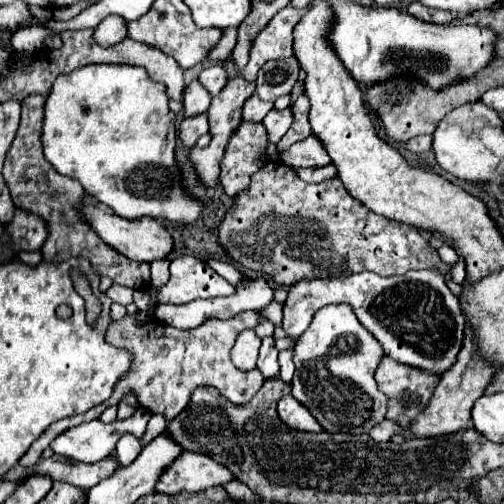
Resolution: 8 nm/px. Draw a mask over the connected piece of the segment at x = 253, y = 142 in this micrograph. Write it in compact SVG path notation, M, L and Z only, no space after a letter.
M241 122L233 132L225 156L221 160L221 186L233 198L237 192L248 188L251 174L255 174L265 162L265 150L269 146L269 134L263 122Z

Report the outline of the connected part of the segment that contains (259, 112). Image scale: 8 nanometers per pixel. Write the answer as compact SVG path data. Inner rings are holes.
M253 94L243 106L243 118L245 120L263 120L271 108L273 108L271 102L261 102L259 96Z

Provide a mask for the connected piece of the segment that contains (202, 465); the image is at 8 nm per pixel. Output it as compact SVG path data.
M185 452L163 472L159 478L155 490L163 494L175 494L175 492L201 492L203 488L211 486L225 486L233 480L235 476L231 474L229 468L223 464L215 462L209 456L195 454L195 452Z

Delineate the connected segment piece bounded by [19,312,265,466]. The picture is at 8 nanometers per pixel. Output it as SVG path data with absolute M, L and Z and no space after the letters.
M241 312L229 320L209 318L193 330L179 330L179 328L173 328L173 326L163 324L159 320L149 320L145 326L131 326L131 314L123 316L119 322L111 322L111 326L107 328L107 344L111 344L111 346L119 344L129 354L133 354L129 372L123 374L119 378L119 382L113 386L113 394L107 402L87 410L85 414L63 418L63 420L51 424L43 432L43 436L39 436L39 440L35 440L35 444L31 444L31 448L25 452L25 456L19 460L19 464L33 466L41 458L41 452L49 446L49 442L57 434L61 434L63 430L77 426L81 422L99 418L105 408L115 406L121 400L121 396L127 392L133 392L139 398L141 408L149 410L151 414L163 414L167 420L173 420L189 404L191 394L199 386L213 386L229 402L247 404L259 392L265 378L259 370L243 372L243 370L235 368L233 362L229 360L229 352L231 352L235 338L239 336L239 332L245 328L255 328L255 324L257 324L255 312Z

